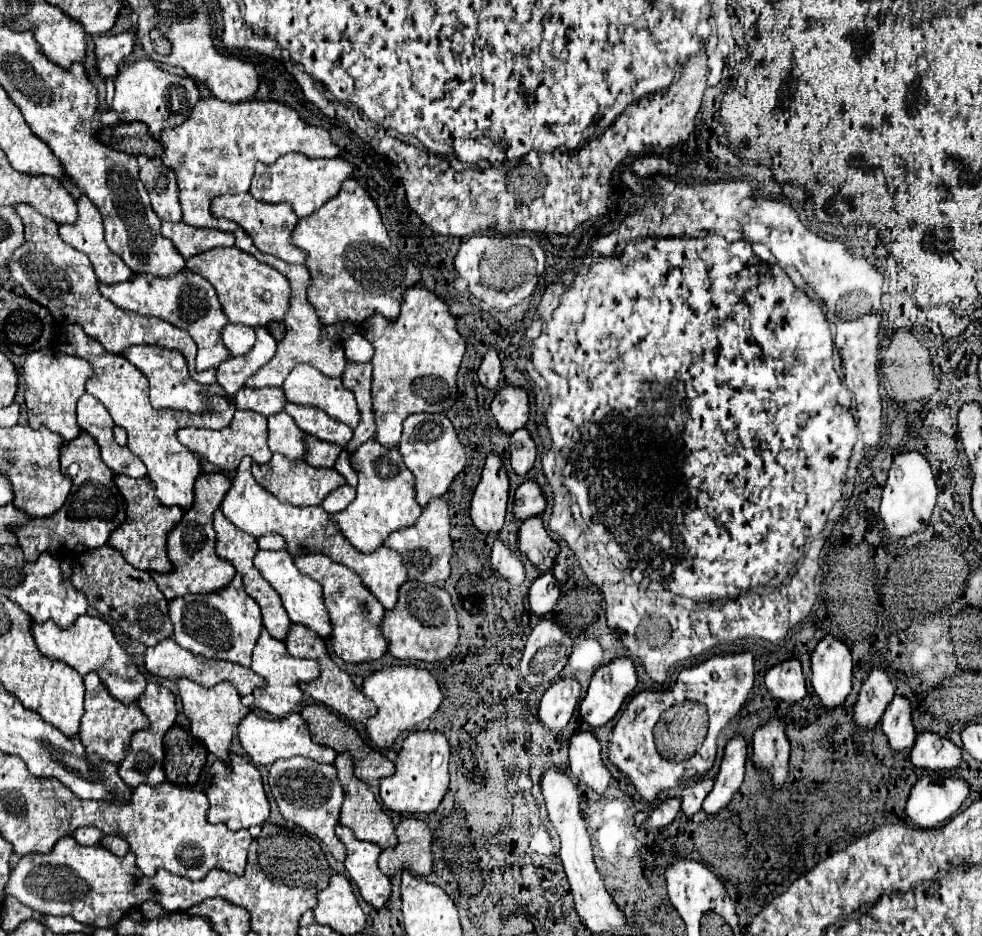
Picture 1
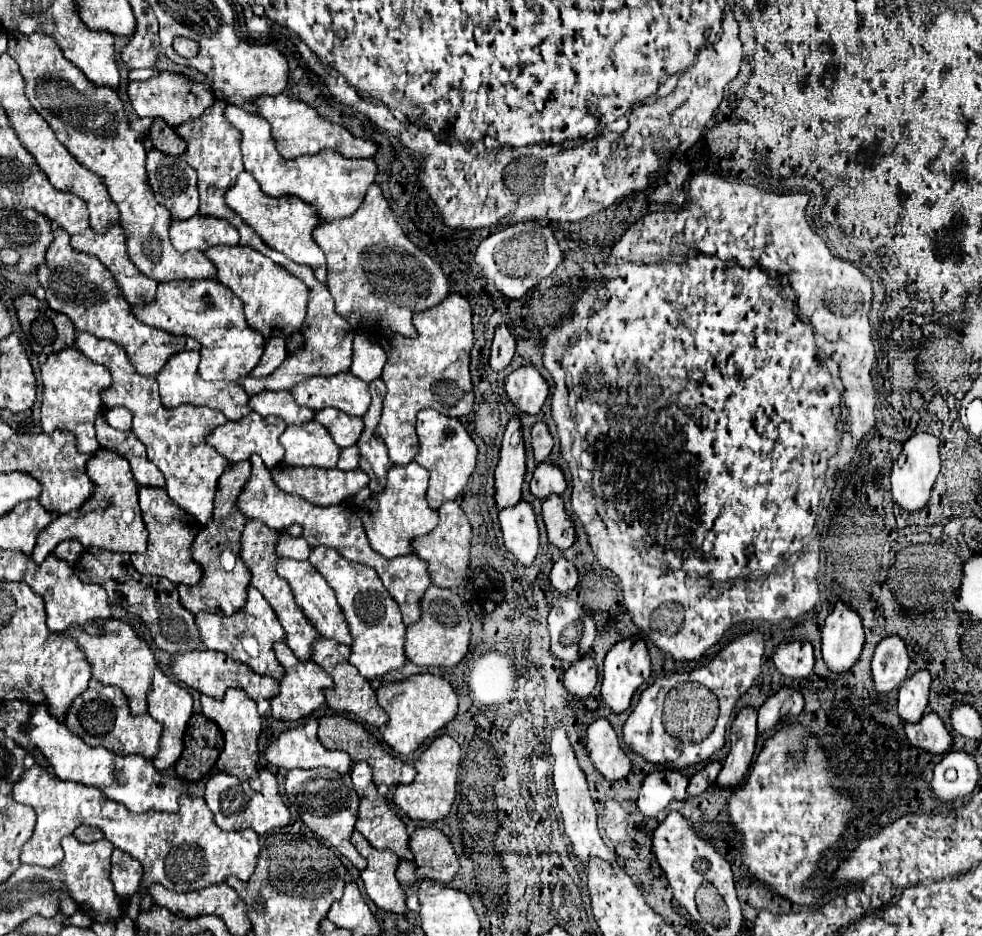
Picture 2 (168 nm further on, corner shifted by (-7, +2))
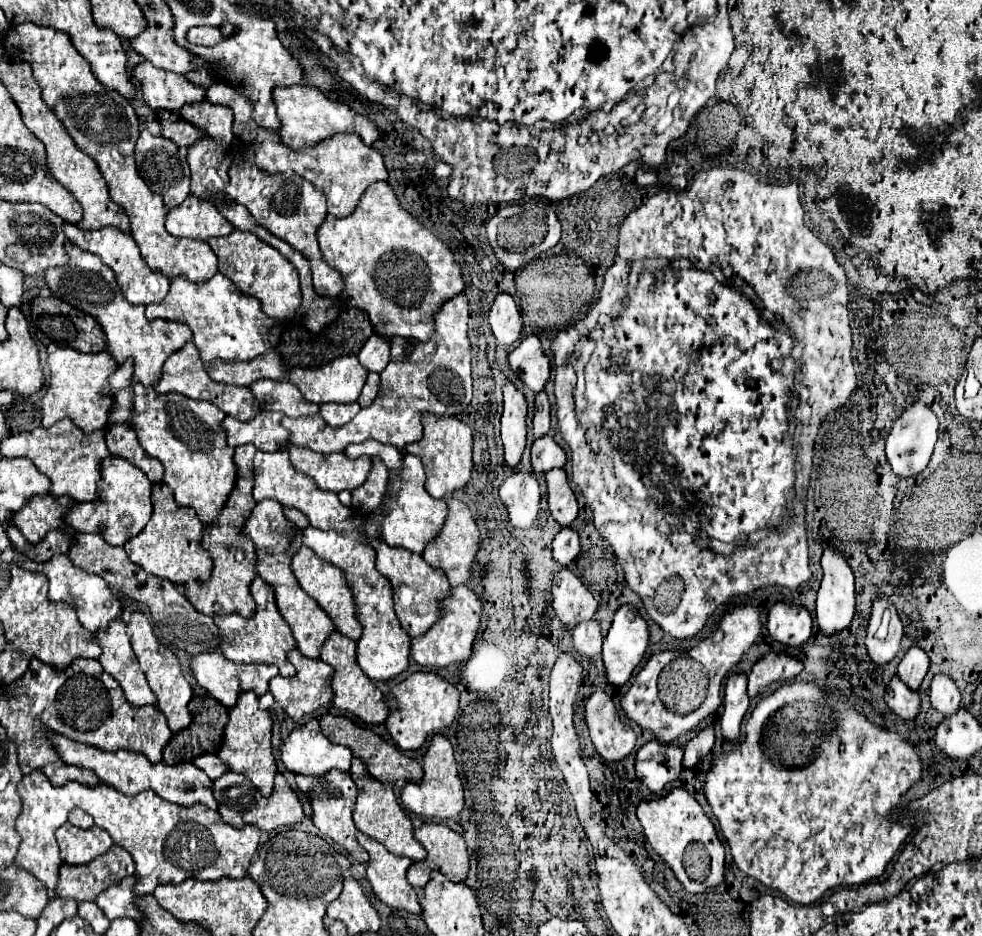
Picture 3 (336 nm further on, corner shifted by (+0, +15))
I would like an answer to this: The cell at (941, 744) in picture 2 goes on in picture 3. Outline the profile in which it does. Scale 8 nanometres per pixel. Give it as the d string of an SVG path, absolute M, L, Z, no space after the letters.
M893 677L893 681L889 683L885 691L885 701L891 711L905 721L913 721L921 711L921 695L917 691L911 691L897 677Z

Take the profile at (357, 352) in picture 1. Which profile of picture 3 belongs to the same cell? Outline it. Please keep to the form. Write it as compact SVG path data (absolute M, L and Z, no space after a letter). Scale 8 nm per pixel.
M373 333L367 343L363 345L363 349L359 351L359 363L367 369L367 371L377 371L381 373L385 369L385 365L389 363L389 341L377 333Z

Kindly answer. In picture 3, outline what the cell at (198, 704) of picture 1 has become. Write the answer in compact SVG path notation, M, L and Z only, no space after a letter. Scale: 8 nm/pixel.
M253 691L239 693L237 703L233 707L229 707L229 721L225 725L223 743L217 751L217 757L221 757L221 761L233 773L241 773L241 775L249 777L253 781L253 785L265 795L269 795L273 791L273 777L277 773L277 765L271 755L271 725L273 725L273 721L269 717L269 711L259 709L257 695Z

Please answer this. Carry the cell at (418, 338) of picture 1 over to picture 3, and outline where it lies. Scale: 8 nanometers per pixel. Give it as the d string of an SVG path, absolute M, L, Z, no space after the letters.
M465 293L447 299L433 319L435 333L427 343L413 341L413 345L409 345L409 339L405 337L391 339L391 361L381 371L379 397L373 405L361 409L349 425L333 429L331 425L325 425L319 413L283 417L281 425L289 431L289 447L307 447L315 453L329 455L343 451L349 443L375 439L403 451L405 445L421 439L423 411L433 411L437 415L459 415L465 411L471 401L471 345L467 339L469 303Z

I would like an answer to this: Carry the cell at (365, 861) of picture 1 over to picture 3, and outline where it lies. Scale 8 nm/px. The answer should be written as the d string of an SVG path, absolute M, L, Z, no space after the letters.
M357 831L357 843L369 853L367 879L379 901L395 909L419 913L421 905L417 901L417 893L405 879L405 871L411 865L411 859L389 853L361 831Z

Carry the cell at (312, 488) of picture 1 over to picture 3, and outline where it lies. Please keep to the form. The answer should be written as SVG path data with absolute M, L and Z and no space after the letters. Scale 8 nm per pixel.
M293 447L289 449L289 457L295 471L313 477L319 489L333 493L343 489L357 489L367 479L371 469L371 459L367 455L349 459L343 453L319 455L305 447Z

